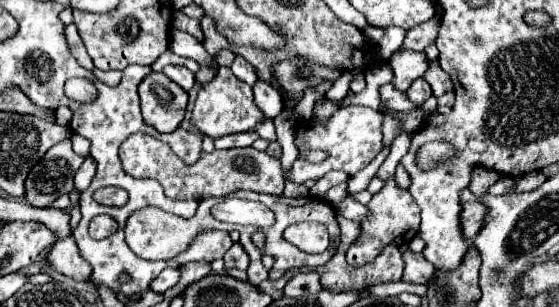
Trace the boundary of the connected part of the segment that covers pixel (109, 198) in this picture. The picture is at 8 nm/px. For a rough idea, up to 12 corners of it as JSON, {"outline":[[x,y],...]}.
{"outline":[[116,186],[94,192],[106,206],[124,206],[128,193]]}

